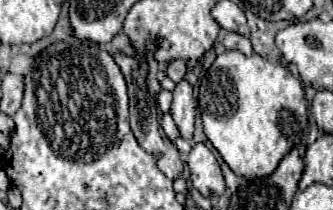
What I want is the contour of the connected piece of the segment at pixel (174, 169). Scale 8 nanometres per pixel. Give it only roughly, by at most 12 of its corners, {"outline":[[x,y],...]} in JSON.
{"outline":[[114,54],[130,96],[130,126],[158,168],[176,180],[182,160],[160,126],[156,74]]}

